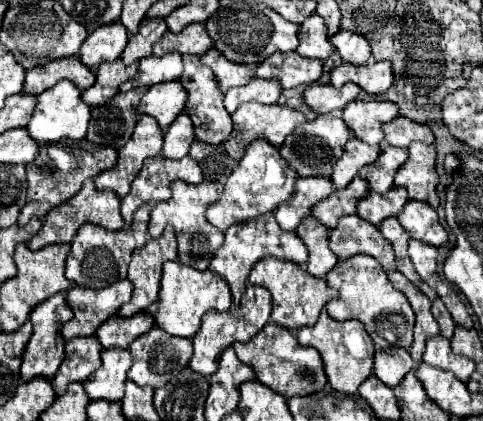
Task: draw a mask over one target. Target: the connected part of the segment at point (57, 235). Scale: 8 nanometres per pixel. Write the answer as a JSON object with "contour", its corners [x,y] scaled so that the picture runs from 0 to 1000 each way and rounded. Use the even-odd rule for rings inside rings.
{"contour":[[[178,428],[166,447],[166,456],[157,466],[149,466],[149,475],[108,494],[108,504],[99,504],[99,513],[91,518],[91,532],[87,532],[87,546],[58,575],[58,589],[66,594],[83,594],[99,580],[120,580],[120,575],[149,575],[157,546],[170,537],[170,532],[203,532],[219,546],[248,546],[257,542],[257,518],[248,513],[248,470],[240,466],[240,456],[232,451],[203,451],[195,447],[195,428]]]}

